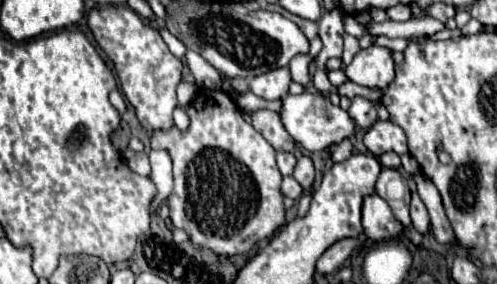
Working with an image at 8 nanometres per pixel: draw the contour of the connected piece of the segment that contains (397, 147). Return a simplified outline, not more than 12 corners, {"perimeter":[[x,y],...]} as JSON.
{"perimeter":[[376,121],[364,135],[366,149],[406,153],[406,135],[392,121]]}

